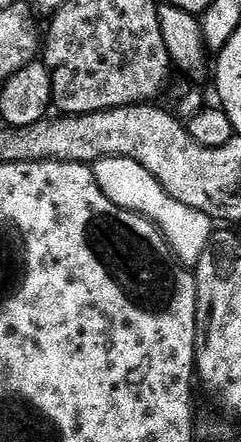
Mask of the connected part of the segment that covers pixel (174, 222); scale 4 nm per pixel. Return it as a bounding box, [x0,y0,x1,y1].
[95,157,215,268]

